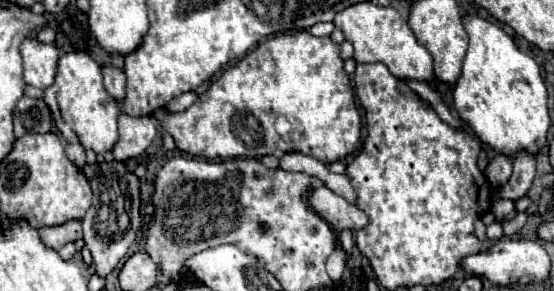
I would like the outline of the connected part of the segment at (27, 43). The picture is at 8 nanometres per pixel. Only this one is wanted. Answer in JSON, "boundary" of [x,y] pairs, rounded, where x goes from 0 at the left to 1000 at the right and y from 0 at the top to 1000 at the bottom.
{"boundary":[[[43,134],[36,155],[36,182],[43,203],[43,271],[51,292],[69,306],[83,306],[97,285],[101,216],[105,216],[105,168],[97,155]]]}

